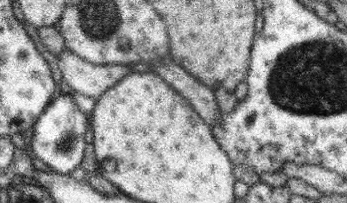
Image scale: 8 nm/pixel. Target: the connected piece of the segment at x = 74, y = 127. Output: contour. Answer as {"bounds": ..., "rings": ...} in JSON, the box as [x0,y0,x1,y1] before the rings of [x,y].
{"bounds":[28,93,89,174],"rings":[[[61,93],[52,103],[44,109],[34,124],[34,130],[28,149],[49,166],[53,171],[60,174],[68,174],[75,168],[80,167],[86,144],[89,141],[89,123],[86,113],[78,109],[68,93]]]}

